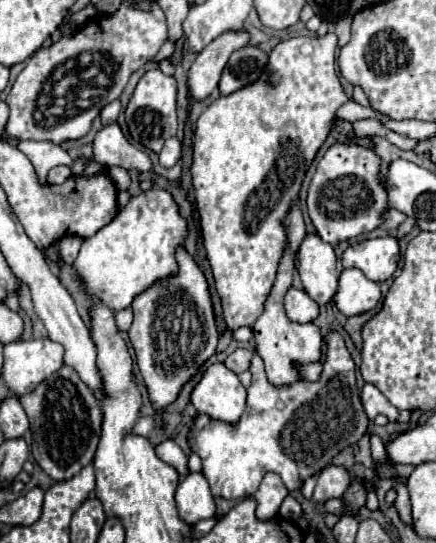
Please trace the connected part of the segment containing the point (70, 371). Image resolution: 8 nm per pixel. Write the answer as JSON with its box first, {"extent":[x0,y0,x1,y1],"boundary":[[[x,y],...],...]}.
{"extent":[17,367,103,481],"boundary":[[[61,367],[51,379],[41,381],[31,393],[17,395],[17,399],[31,423],[31,453],[53,481],[71,479],[93,461],[103,423],[101,403],[95,401],[95,395],[83,385],[73,367]]]}

